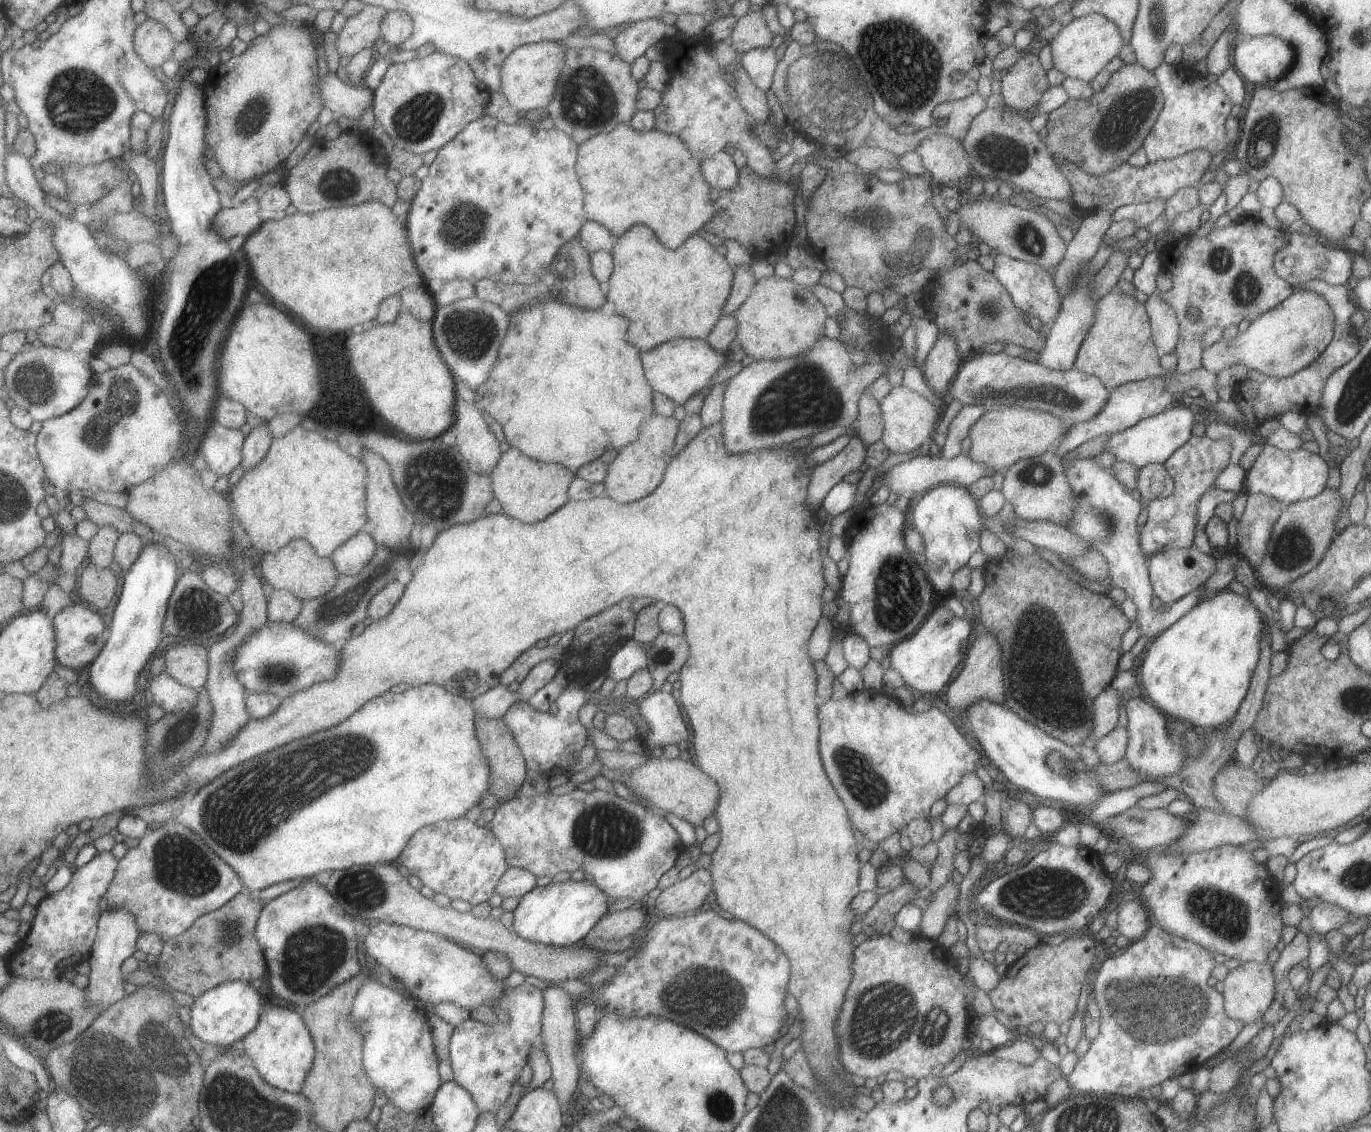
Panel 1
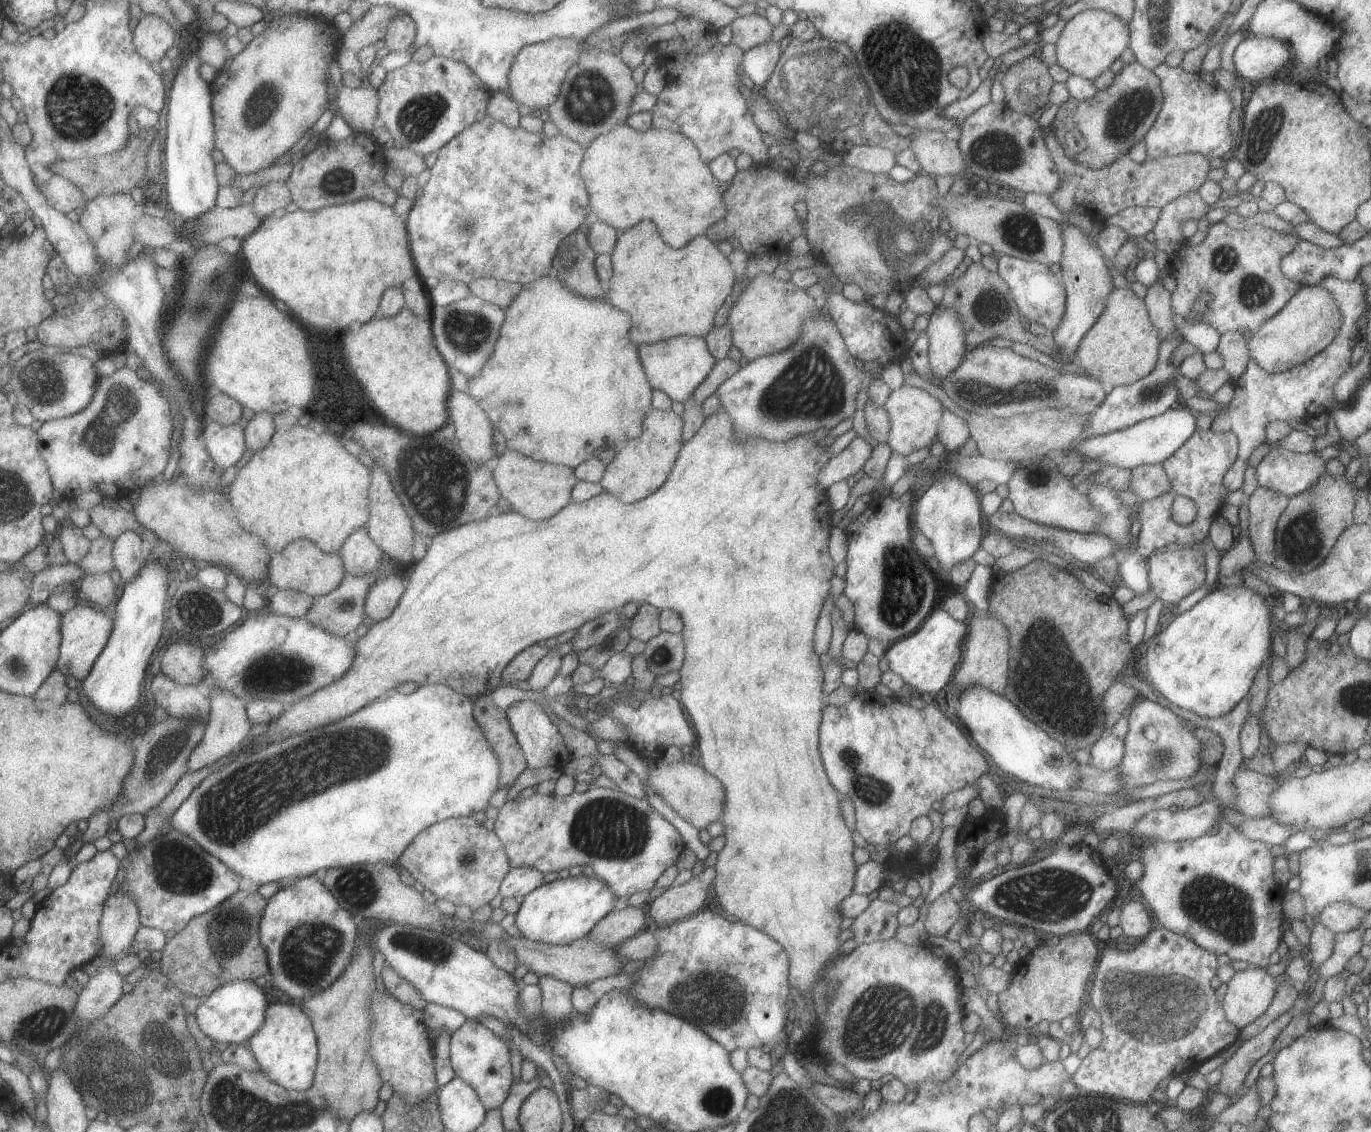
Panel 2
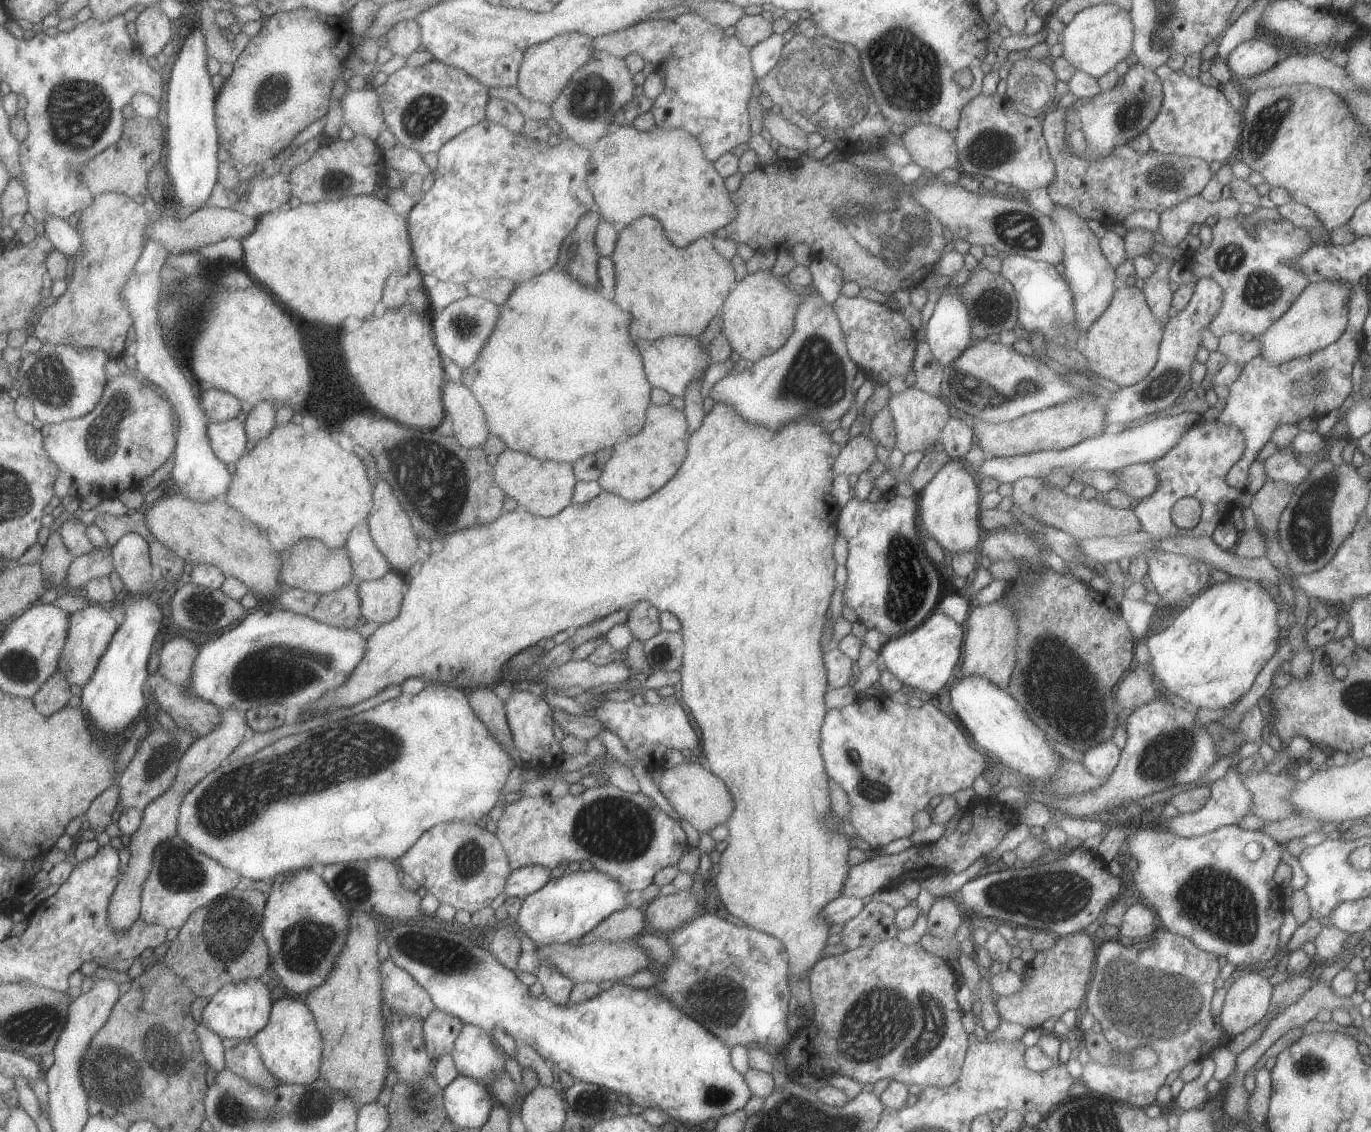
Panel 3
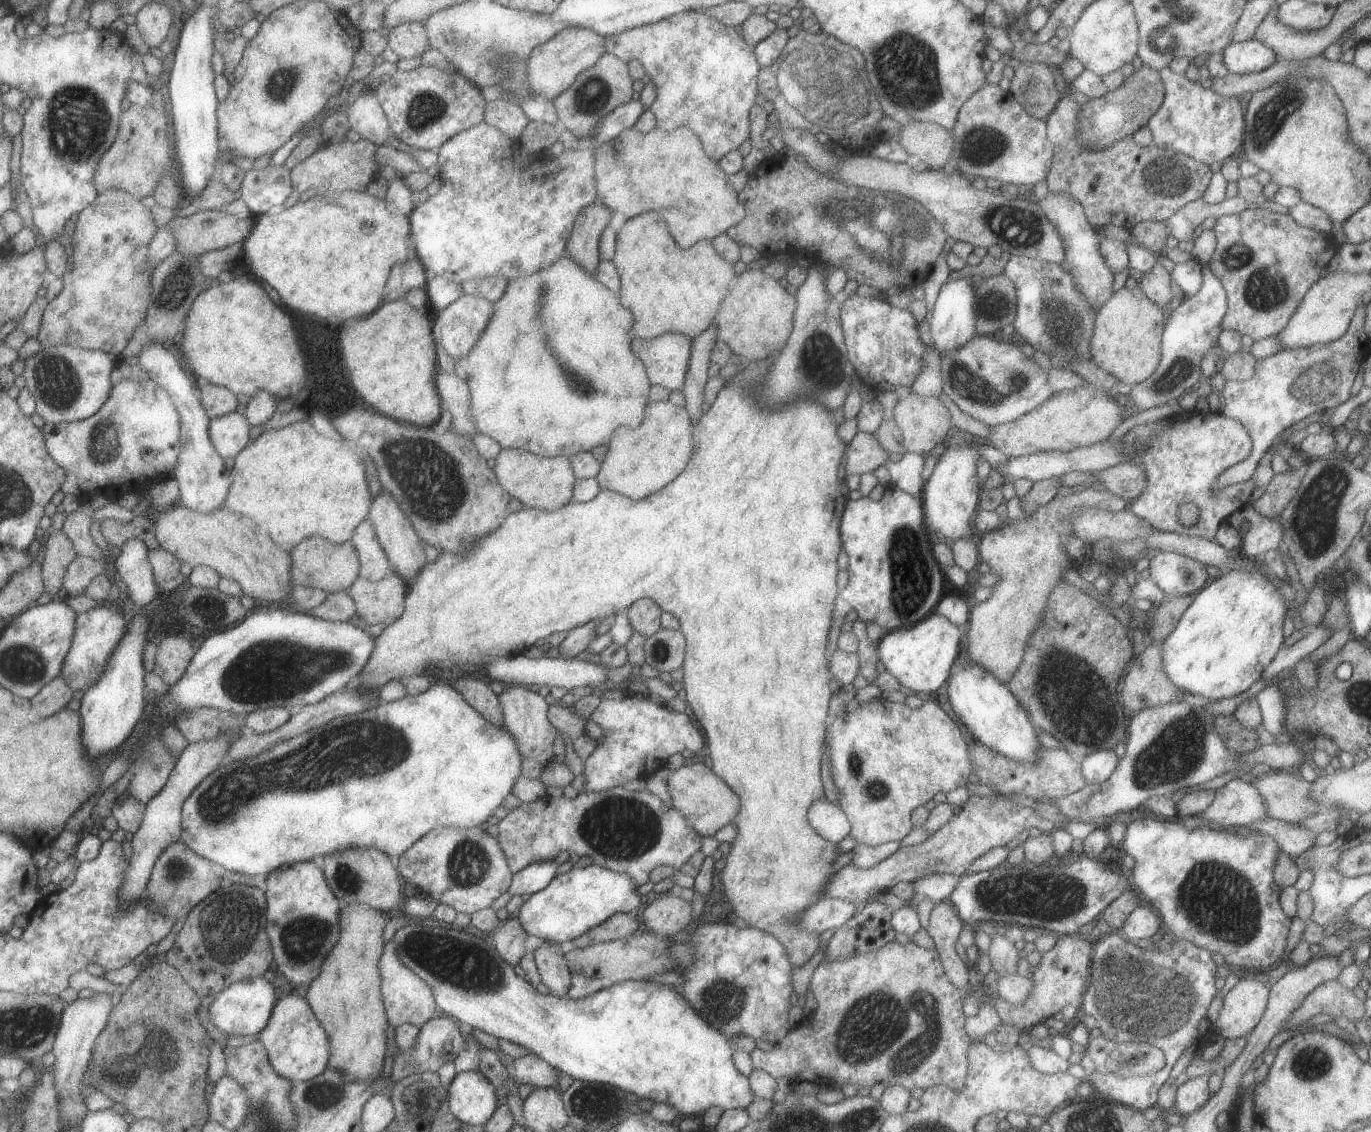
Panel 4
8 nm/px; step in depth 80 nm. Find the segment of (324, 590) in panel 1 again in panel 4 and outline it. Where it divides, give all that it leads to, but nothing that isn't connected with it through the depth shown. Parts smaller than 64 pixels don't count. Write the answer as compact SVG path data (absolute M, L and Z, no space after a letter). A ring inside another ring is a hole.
M314 536L297 546L297 550L292 554L292 559L294 560L292 567L294 586L303 585L328 590L330 593L338 593L348 590L359 577L360 562L356 548L351 541L335 544L323 536Z

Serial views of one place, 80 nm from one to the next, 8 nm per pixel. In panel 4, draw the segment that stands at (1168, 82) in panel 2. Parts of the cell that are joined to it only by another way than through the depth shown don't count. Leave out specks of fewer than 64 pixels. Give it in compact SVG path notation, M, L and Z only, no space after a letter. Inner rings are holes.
M1168 66L1157 74L1163 83L1163 102L1146 122L1154 144L1186 154L1207 166L1235 158L1244 144L1244 116L1237 99L1215 94L1211 88L1202 88L1199 81L1191 81L1184 74L1175 74Z

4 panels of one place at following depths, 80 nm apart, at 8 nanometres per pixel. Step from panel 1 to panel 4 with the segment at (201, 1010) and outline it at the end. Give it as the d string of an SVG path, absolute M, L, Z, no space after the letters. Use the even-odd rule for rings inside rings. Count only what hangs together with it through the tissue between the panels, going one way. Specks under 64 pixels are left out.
M263 977L250 978L228 986L216 996L209 1014L211 1022L227 1035L258 1035L270 1025L272 1014L278 1005L277 990L269 980Z

